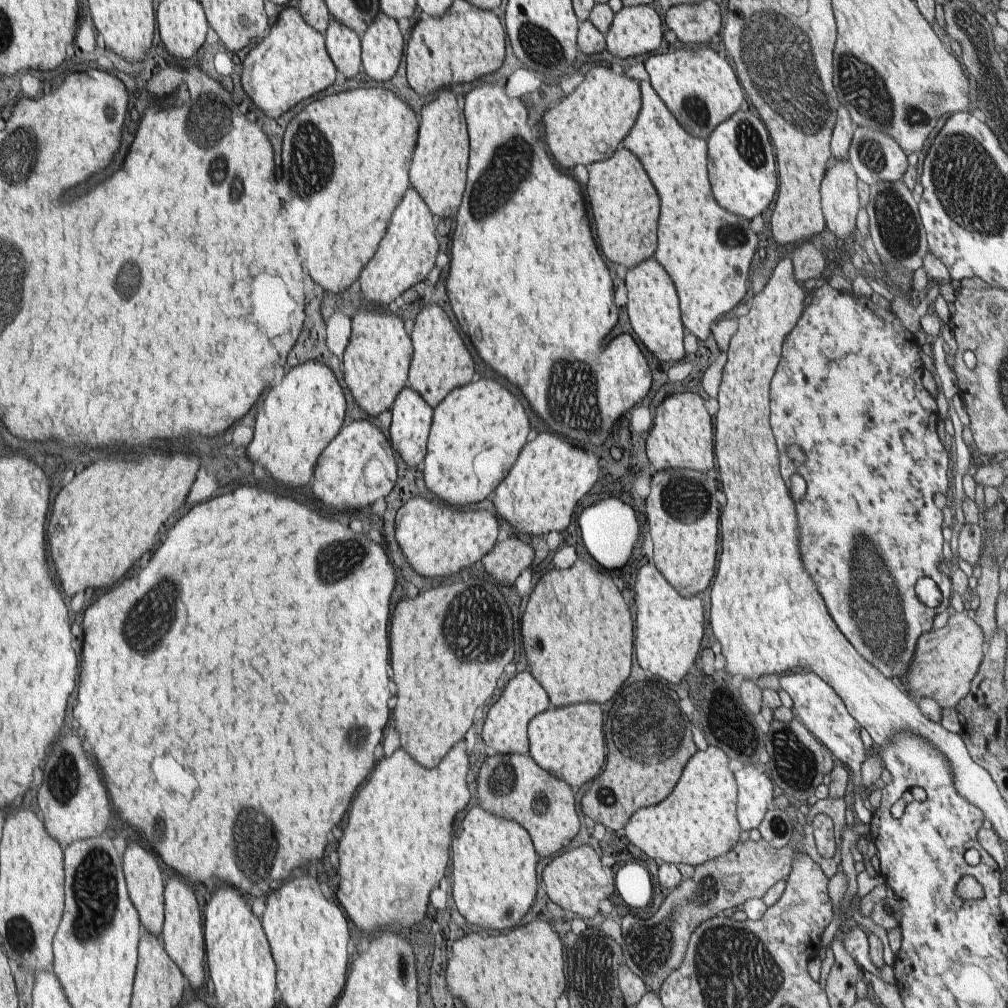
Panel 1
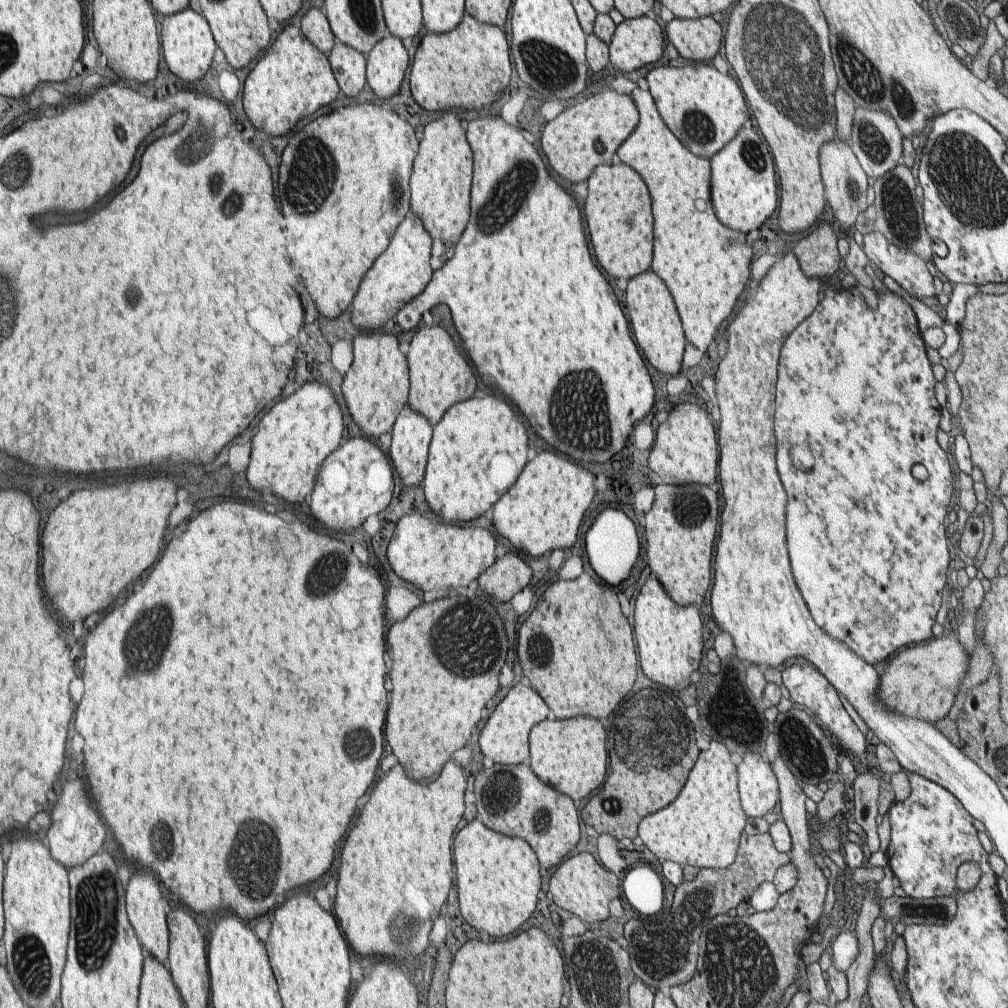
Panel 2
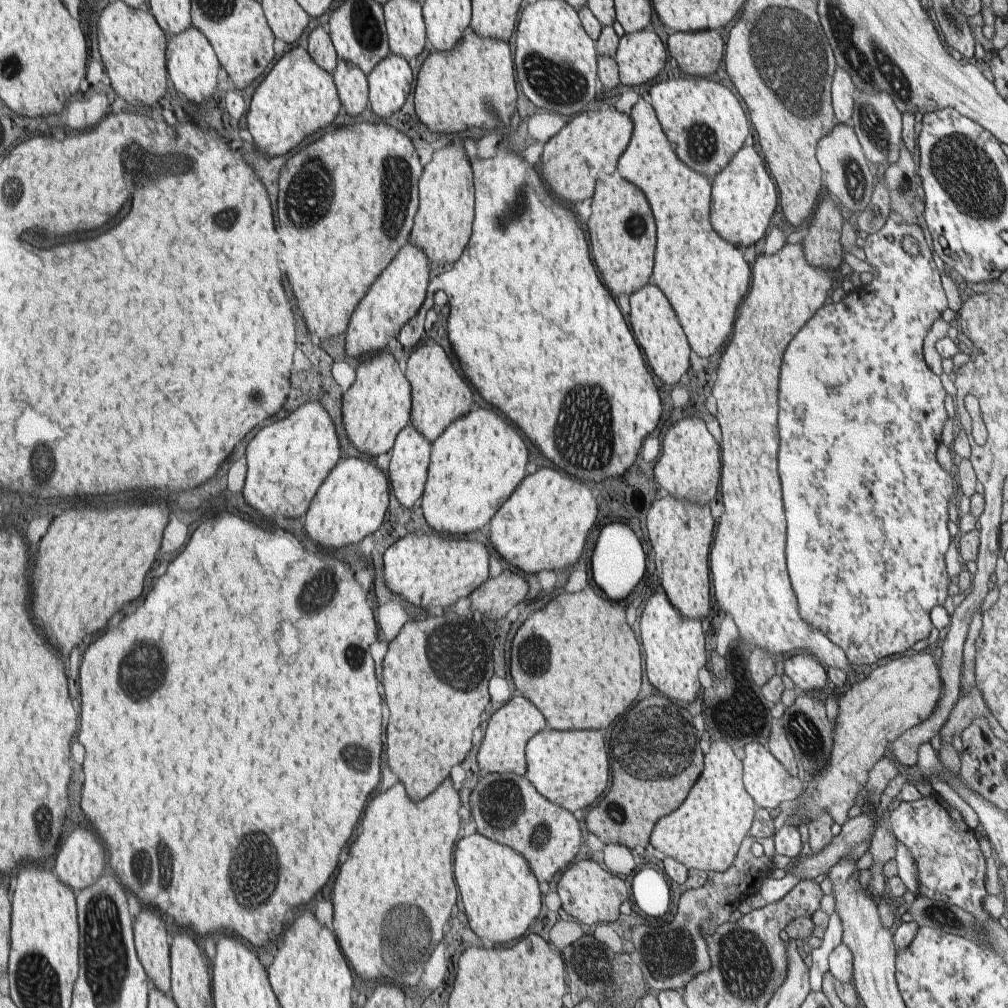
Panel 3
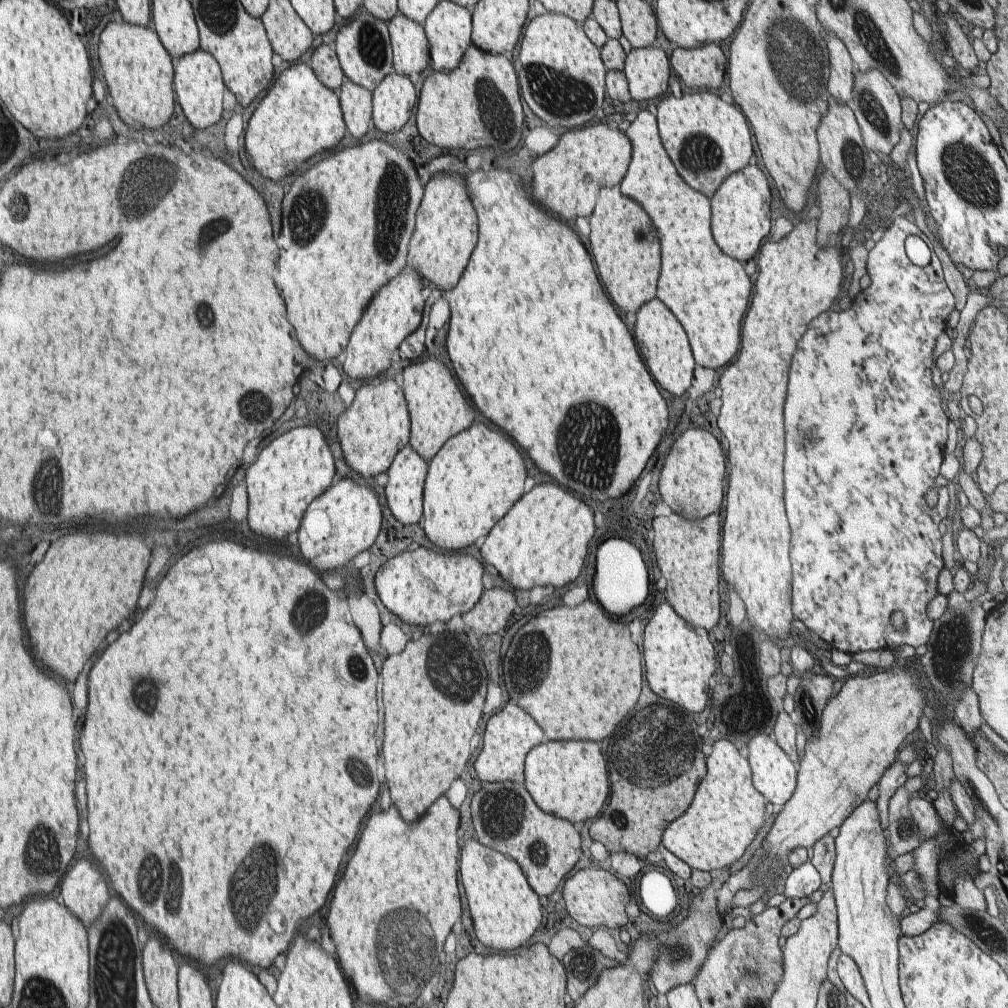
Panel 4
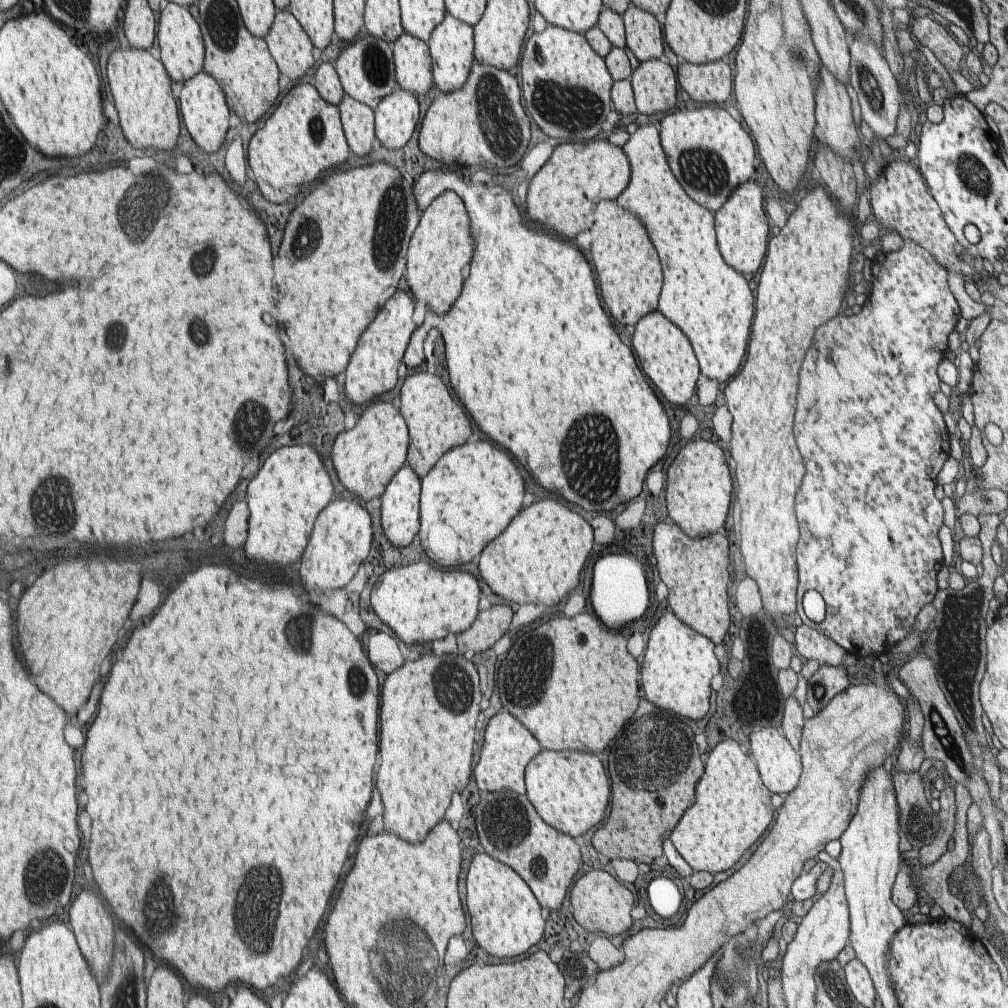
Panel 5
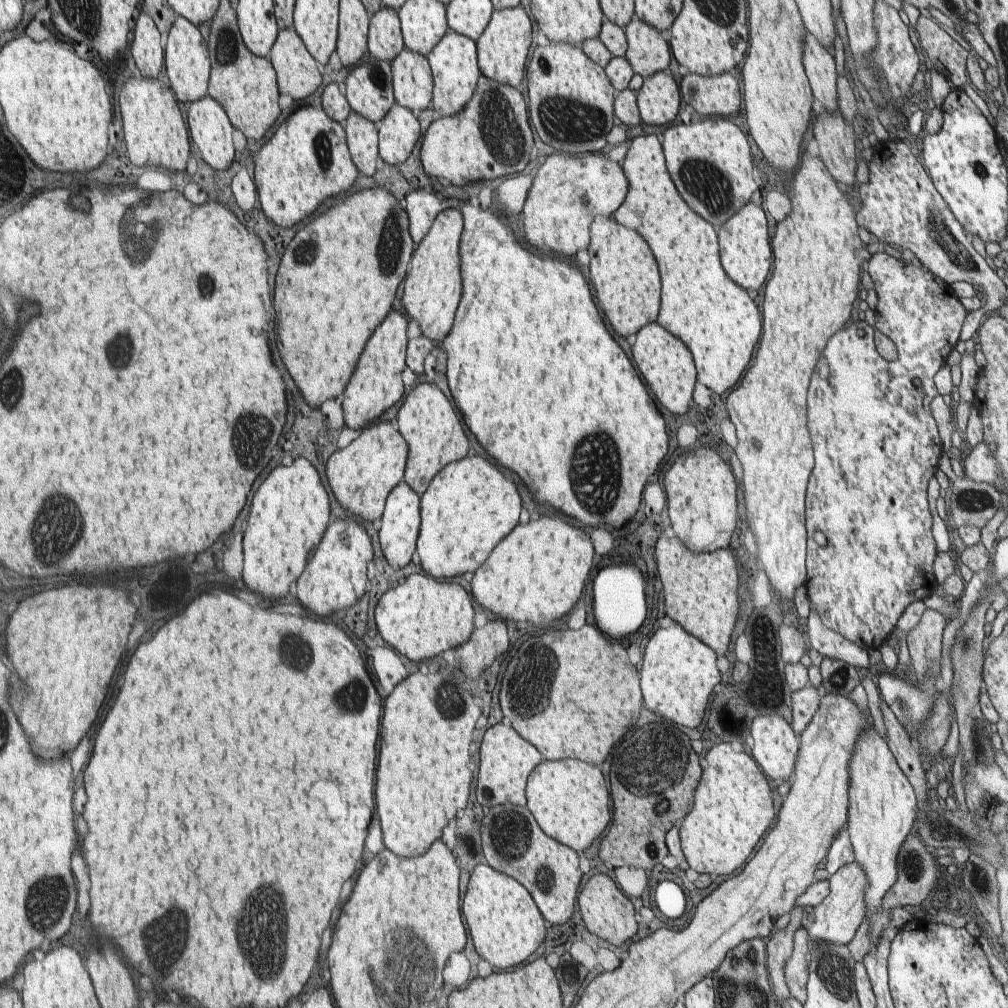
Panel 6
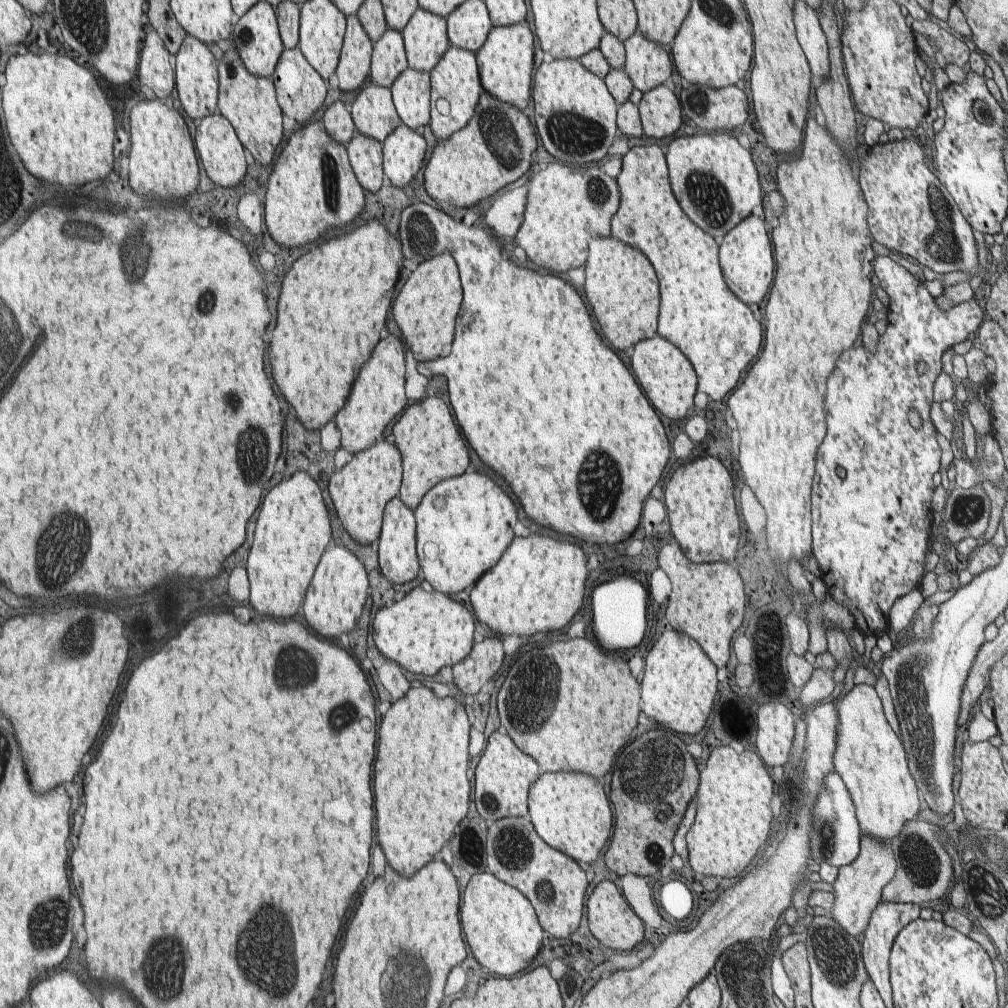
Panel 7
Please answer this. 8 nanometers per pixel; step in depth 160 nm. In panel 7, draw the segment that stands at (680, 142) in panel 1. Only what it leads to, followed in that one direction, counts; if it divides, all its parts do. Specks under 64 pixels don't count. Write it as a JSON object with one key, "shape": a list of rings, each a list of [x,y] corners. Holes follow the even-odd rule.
{"shape":[[[634,146],[622,159],[622,172],[617,179],[621,206],[613,217],[611,234],[649,258],[660,288],[658,336],[670,340],[685,353],[698,374],[698,391],[718,402],[736,389],[738,380],[743,378],[742,372],[760,352],[764,338],[762,326],[752,316],[752,310],[726,284],[720,264],[720,243],[694,224],[680,208],[668,182],[664,152],[658,146]]]}

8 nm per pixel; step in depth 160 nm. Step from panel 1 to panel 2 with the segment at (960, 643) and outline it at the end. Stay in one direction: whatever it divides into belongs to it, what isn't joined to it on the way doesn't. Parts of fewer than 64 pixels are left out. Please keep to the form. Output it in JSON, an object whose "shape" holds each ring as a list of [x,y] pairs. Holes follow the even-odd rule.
{"shape":[[[954,634],[932,638],[902,650],[880,673],[877,700],[888,710],[935,724],[950,712],[958,686],[969,669],[968,658]]]}

